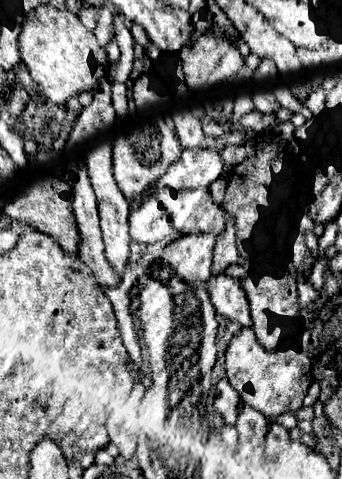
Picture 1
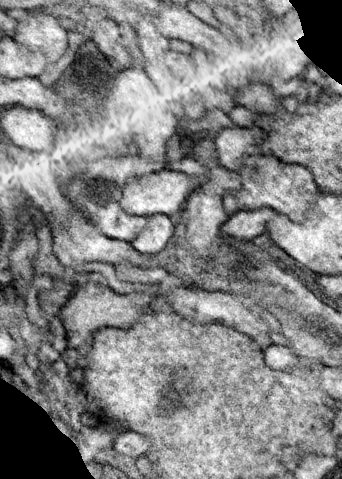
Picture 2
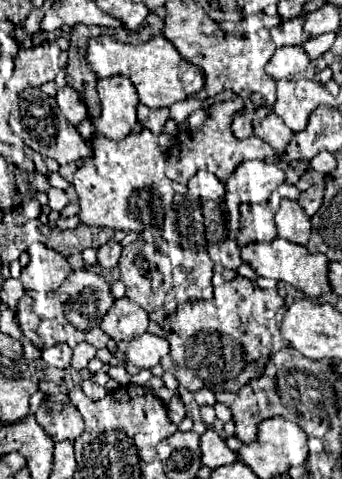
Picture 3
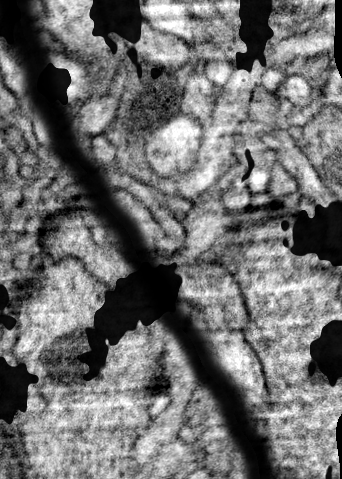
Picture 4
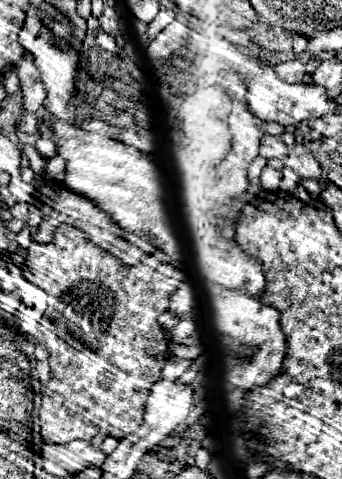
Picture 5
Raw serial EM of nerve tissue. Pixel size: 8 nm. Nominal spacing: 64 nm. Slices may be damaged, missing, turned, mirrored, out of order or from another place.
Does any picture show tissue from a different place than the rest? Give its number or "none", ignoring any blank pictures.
3

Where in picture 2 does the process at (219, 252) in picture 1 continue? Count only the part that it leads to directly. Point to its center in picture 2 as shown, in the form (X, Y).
(188, 165)

